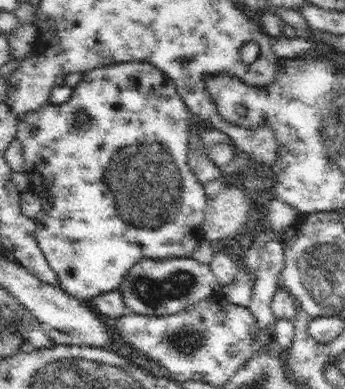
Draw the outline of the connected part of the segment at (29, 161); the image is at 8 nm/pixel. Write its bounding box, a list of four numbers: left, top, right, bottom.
[16,60,207,301]

